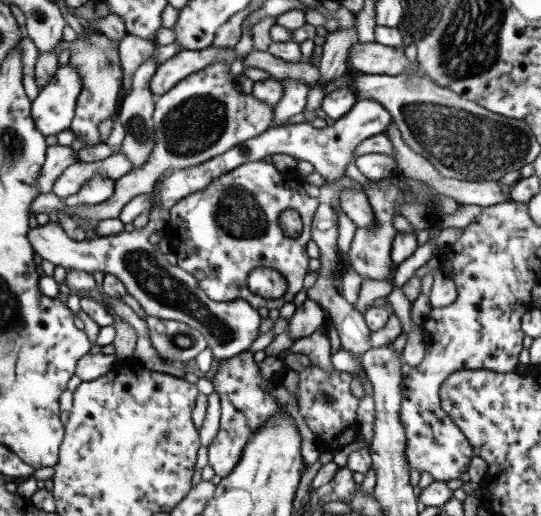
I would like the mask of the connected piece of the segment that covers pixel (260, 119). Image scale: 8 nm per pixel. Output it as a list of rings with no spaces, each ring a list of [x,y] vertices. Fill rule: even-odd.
[[[222,60],[206,64],[202,69],[177,81],[166,93],[155,97],[152,112],[154,147],[151,147],[148,159],[143,164],[115,179],[114,193],[107,201],[92,207],[70,209],[50,191],[38,194],[32,200],[28,208],[30,213],[35,215],[64,212],[79,221],[116,219],[130,199],[152,191],[162,171],[182,170],[198,165],[266,131],[276,107],[258,101],[252,94],[236,91],[236,81],[230,78],[228,69],[230,64]]]

